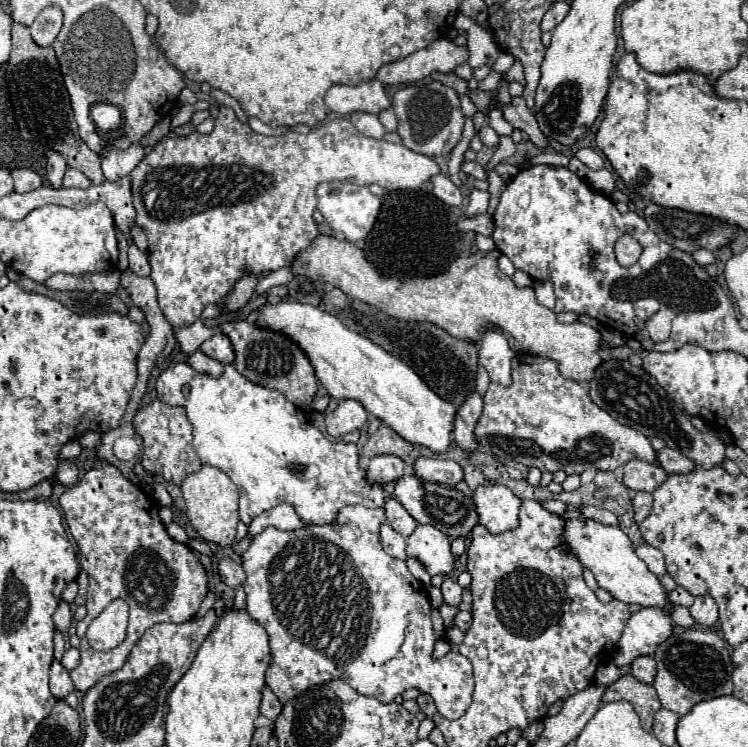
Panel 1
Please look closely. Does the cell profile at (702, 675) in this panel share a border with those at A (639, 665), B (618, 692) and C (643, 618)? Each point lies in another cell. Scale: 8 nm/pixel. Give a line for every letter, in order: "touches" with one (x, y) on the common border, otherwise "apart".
A: touches (656, 668)
B: touches (657, 695)
C: touches (662, 641)

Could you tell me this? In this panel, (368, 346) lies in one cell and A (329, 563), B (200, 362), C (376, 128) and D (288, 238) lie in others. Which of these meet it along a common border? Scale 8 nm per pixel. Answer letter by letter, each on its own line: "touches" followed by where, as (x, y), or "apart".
A: apart
B: apart
C: apart
D: apart

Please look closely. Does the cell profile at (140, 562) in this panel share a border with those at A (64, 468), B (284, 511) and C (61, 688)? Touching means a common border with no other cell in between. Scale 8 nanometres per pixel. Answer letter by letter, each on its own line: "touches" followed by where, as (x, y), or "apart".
A: touches (73, 484)
B: apart
C: touches (71, 680)

